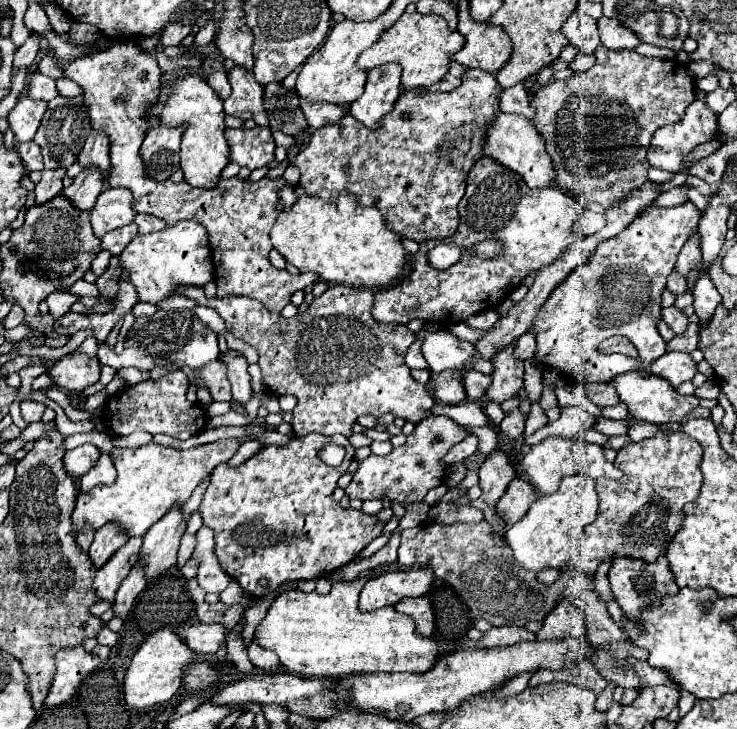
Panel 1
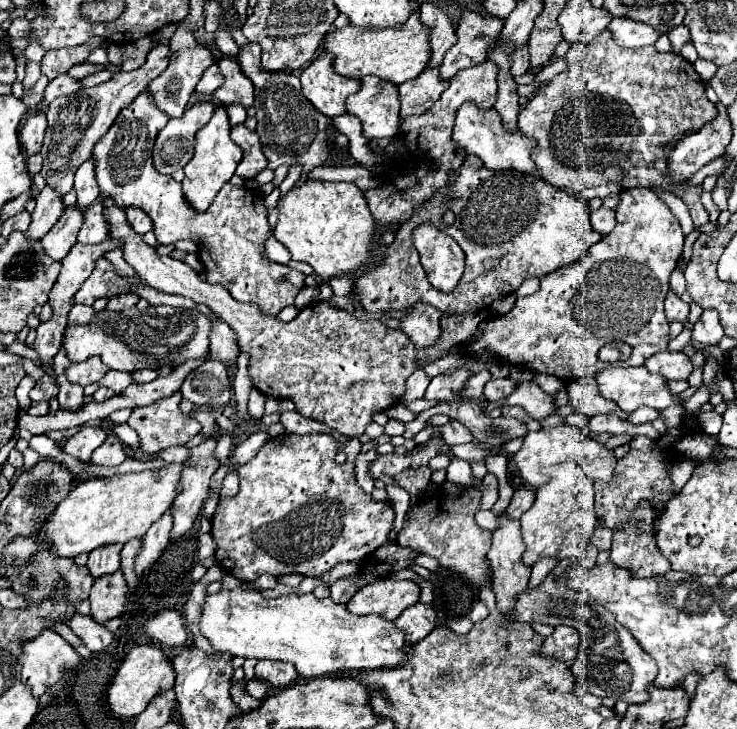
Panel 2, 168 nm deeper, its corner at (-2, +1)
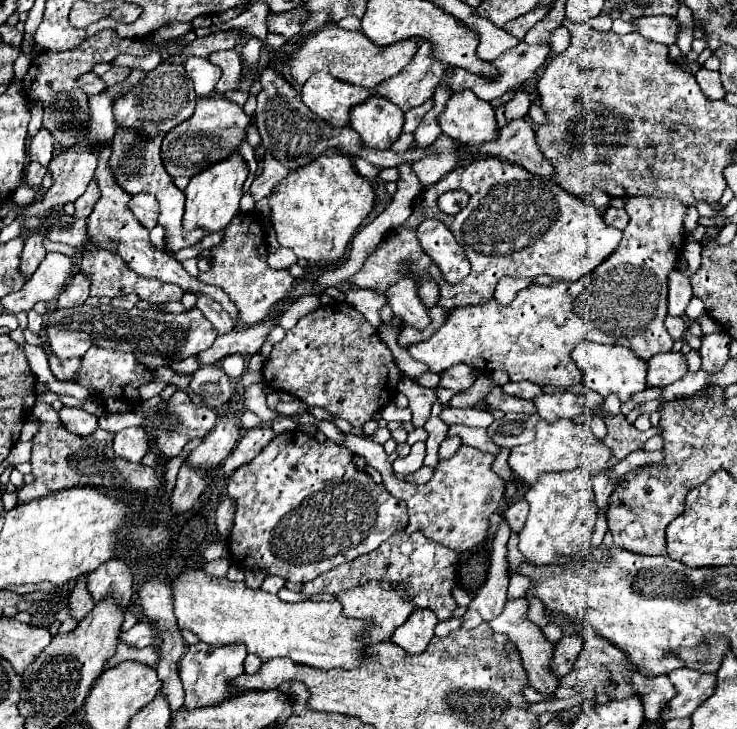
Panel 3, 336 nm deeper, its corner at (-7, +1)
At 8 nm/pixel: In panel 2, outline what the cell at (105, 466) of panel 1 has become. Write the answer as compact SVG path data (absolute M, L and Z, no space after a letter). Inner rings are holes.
M108 435L108 439L92 455L92 463L102 467L116 467L124 459L126 459L126 449L116 435Z

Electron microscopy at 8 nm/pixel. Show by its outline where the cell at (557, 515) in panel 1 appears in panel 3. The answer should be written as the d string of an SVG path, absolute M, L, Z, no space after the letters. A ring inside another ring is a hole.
M579 467L561 473L543 473L525 493L525 501L529 503L529 515L523 531L519 533L519 551L529 563L551 565L589 549L597 521L595 491L589 473Z

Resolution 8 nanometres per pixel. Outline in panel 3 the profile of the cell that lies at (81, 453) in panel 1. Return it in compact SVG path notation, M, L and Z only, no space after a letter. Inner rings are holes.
M63 407L63 409L59 411L59 417L61 417L61 421L65 423L67 431L71 431L71 433L75 433L75 435L83 435L83 437L95 433L95 427L99 427L99 425L97 425L97 417L91 415L91 413L85 413L85 411L81 411L81 409Z

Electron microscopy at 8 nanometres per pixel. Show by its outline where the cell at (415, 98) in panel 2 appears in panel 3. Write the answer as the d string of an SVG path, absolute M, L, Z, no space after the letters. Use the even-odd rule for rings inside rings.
M427 99L423 105L409 109L409 111L405 113L405 127L403 127L403 131L405 131L405 133L413 133L415 127L421 123L423 115L425 115L431 107L433 107L433 99Z

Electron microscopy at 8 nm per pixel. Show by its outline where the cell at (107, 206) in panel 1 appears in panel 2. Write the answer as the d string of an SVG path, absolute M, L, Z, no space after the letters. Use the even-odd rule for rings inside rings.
M94 203L84 213L82 229L78 231L78 243L102 243L108 237L108 223L102 213L102 203Z

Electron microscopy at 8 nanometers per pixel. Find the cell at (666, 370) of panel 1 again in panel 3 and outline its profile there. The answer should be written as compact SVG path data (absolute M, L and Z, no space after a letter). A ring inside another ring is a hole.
M675 351L657 353L647 361L647 365L649 365L647 385L651 385L651 387L667 387L667 385L683 379L689 371L685 355L675 353Z

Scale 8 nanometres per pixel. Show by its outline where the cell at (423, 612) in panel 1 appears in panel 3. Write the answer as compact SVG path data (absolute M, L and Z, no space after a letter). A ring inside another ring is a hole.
M415 609L411 613L411 617L401 627L395 629L391 641L395 645L403 647L405 651L409 651L411 655L417 655L427 649L437 623L439 621L437 621L435 613L431 613L427 609Z

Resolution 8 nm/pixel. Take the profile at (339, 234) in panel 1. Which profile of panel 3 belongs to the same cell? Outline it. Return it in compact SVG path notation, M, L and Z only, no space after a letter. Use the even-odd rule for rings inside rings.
M327 151L319 155L315 163L291 171L275 187L269 205L279 245L291 247L295 255L305 259L311 267L327 269L343 261L351 239L371 213L373 189L367 179L355 171L345 153Z

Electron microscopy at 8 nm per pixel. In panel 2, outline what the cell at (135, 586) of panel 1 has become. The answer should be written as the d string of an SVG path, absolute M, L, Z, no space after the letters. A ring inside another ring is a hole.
M168 507L166 513L156 523L152 523L148 533L144 535L144 545L136 557L134 567L136 575L142 575L142 571L158 559L160 551L164 551L164 547L170 541L170 531L172 531L172 507Z

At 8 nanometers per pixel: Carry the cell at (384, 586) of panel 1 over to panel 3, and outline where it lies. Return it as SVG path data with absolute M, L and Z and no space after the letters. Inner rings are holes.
M367 583L361 587L355 587L351 591L339 593L337 601L343 605L343 615L347 617L355 617L355 619L369 619L373 621L365 635L371 643L379 643L379 641L387 641L393 631L403 625L407 621L407 617L413 613L415 607L411 607L411 599L407 599L407 595L403 595L403 587L393 587L393 589L383 589L379 587L379 583Z

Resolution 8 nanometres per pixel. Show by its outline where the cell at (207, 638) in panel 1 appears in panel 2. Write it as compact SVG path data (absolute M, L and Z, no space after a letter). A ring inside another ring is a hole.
M162 611L144 623L144 635L162 647L182 647L190 643L184 617L178 611Z

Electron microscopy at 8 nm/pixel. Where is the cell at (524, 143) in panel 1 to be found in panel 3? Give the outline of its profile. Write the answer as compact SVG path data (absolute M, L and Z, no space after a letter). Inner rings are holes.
M453 91L443 113L439 115L443 133L453 137L459 145L473 147L499 139L495 109L491 103L473 95L473 91Z

